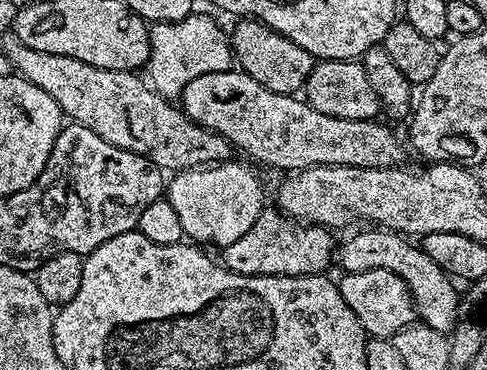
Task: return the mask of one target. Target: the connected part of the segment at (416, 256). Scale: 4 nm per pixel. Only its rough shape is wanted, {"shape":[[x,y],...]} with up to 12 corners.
{"shape":[[393,229],[342,242],[343,273],[384,269],[407,284],[417,317],[450,334],[456,282]]}

